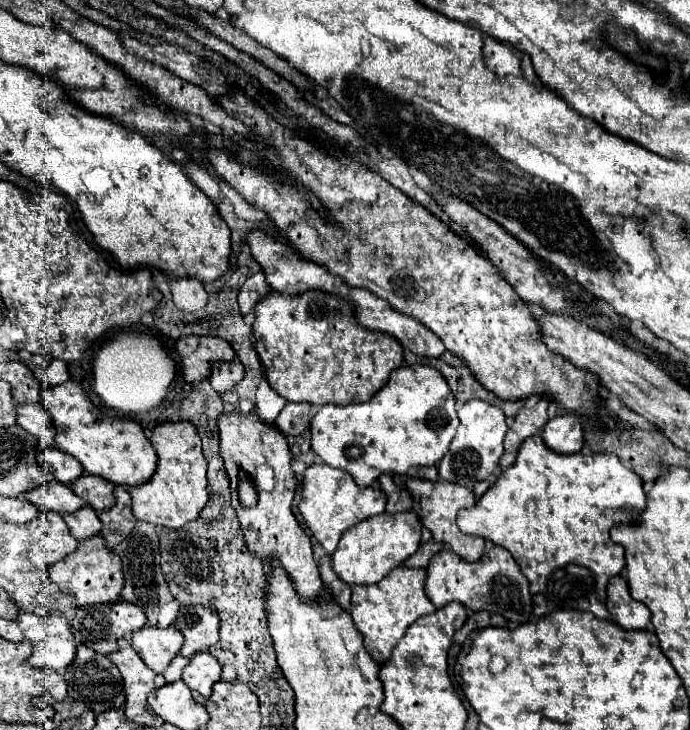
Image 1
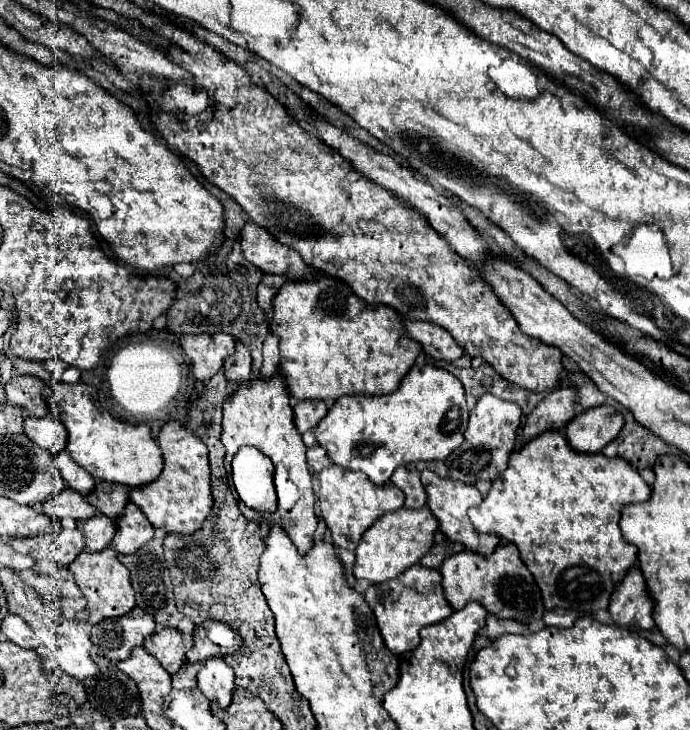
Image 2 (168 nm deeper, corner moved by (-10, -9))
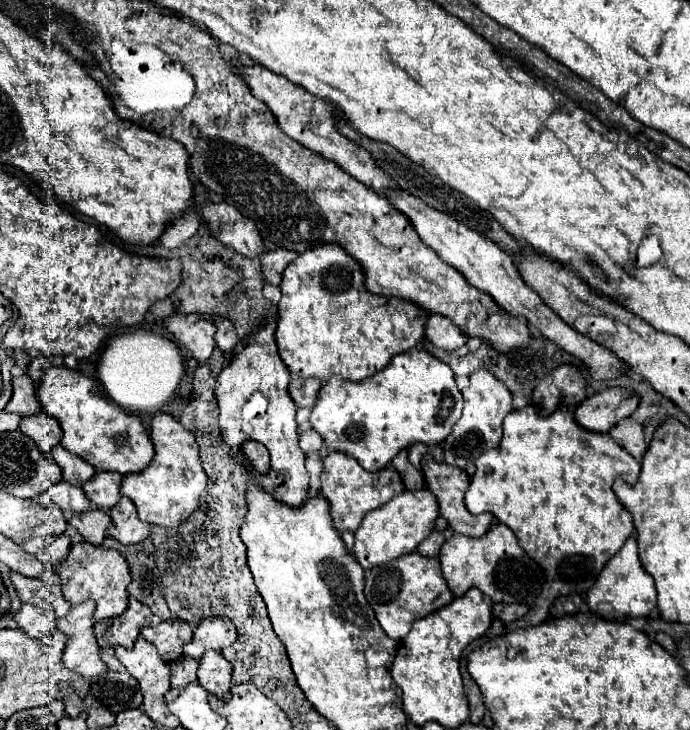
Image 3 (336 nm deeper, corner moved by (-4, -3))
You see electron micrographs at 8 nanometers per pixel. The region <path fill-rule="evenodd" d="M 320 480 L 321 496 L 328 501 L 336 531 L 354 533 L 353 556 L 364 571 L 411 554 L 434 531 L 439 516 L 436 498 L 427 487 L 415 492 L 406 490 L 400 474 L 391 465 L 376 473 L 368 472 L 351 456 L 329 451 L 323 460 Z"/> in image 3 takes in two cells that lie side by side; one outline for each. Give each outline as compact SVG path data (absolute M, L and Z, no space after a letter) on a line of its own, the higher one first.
M329 451L324 458L320 480L321 496L328 501L330 516L340 533L355 532L368 512L383 506L405 489L400 474L391 465L376 473L368 472L356 459L336 451Z
M427 487L415 492L404 489L404 492L364 516L358 529L353 532L354 559L364 571L367 571L380 567L381 564L392 563L392 560L400 559L400 556L411 554L434 531L434 523L438 516L438 502Z

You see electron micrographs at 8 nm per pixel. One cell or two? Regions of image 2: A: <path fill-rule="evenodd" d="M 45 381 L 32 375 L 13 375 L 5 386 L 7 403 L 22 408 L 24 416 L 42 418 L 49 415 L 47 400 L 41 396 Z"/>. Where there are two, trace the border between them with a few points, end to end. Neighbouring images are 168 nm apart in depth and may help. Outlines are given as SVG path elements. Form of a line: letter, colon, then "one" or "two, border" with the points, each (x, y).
A: one

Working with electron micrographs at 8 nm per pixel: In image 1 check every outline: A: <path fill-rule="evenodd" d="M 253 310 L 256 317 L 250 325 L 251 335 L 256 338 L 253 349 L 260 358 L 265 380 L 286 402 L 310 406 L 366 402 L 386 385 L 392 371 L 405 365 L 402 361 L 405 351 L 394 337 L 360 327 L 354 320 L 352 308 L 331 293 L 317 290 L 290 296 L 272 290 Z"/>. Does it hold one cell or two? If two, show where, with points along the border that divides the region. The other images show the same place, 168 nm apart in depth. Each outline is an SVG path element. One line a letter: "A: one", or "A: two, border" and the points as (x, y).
A: one

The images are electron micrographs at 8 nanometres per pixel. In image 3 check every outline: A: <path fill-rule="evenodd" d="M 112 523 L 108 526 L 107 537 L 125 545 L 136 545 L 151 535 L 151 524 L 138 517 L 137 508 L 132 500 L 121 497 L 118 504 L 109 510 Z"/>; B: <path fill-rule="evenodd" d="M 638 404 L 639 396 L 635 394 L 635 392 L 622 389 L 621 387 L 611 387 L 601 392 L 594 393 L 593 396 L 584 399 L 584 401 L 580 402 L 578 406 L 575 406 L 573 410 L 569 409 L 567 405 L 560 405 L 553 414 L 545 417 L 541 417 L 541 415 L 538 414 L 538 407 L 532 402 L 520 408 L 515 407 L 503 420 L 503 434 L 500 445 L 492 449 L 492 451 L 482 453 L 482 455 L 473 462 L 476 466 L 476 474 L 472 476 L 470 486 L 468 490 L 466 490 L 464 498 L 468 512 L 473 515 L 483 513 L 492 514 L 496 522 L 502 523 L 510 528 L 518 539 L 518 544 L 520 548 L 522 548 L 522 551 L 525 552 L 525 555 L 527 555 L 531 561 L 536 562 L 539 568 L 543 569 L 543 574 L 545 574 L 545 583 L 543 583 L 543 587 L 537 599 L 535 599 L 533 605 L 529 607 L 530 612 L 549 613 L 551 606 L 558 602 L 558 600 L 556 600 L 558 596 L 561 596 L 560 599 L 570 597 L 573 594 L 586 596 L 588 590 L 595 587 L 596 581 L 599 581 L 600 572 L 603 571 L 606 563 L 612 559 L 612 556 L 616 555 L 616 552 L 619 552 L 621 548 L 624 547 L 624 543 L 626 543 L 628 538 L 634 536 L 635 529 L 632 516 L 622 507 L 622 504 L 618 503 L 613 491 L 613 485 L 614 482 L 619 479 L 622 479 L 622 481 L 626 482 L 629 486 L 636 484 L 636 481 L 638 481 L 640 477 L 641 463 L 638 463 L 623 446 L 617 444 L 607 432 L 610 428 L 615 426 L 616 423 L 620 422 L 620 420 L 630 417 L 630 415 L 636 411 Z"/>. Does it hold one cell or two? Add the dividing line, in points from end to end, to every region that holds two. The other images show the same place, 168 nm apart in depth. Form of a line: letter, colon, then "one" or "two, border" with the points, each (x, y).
A: one
B: two, border (572, 410), (572, 417), (582, 428), (594, 433), (606, 433)

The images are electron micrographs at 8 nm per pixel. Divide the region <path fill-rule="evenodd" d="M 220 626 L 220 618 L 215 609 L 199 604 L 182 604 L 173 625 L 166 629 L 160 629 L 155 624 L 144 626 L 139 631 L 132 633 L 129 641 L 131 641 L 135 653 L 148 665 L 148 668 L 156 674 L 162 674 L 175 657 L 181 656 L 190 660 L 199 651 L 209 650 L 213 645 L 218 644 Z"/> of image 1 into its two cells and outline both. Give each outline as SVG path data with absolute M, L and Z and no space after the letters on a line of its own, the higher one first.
M182 604L173 626L184 636L179 656L188 660L199 651L209 650L219 642L221 622L217 611L211 607Z
M150 624L132 633L129 641L135 653L148 665L148 668L156 674L162 674L171 661L179 657L184 636L173 625L160 629L155 624Z

